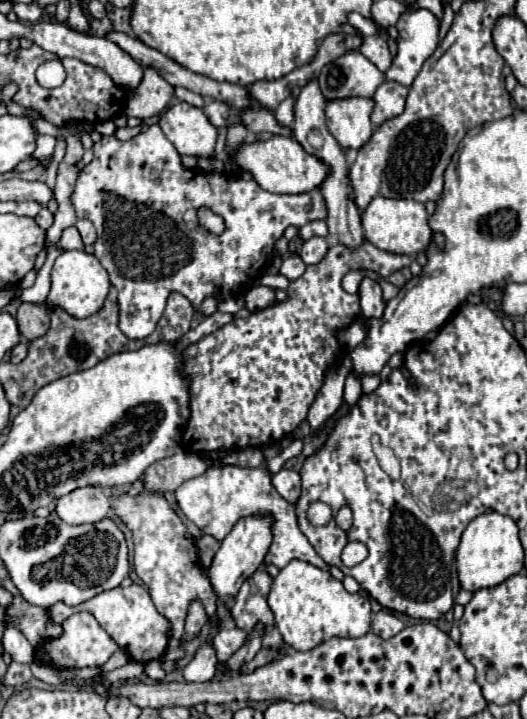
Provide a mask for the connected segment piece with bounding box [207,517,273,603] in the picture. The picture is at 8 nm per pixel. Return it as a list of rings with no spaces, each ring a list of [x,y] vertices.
[[[247,517],[247,519],[241,519],[233,527],[233,531],[221,541],[221,547],[215,553],[211,567],[207,569],[207,577],[211,581],[211,587],[221,603],[231,601],[237,595],[243,581],[249,579],[257,571],[257,567],[263,563],[265,553],[271,545],[271,539],[273,539],[271,525],[273,525],[271,517]]]

